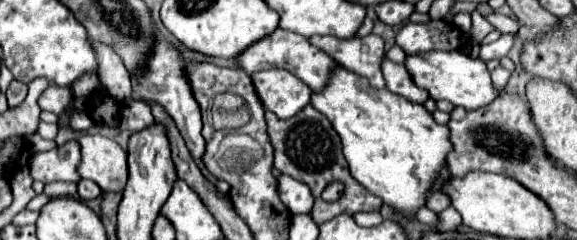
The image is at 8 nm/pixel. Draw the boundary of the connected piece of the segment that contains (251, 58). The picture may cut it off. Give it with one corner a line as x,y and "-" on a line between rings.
278,28
274,34
266,36
264,40
256,42
254,46
250,46
250,50
242,52
238,56
238,62
240,62
240,68
246,70
248,74
258,72
258,70
268,70
268,68
284,68
284,70
296,74
314,92
322,92
322,86
328,86
330,74
338,66
328,54
322,54
322,50
318,50
318,46
314,46
310,42
310,38
294,34
290,30
282,30
282,28

